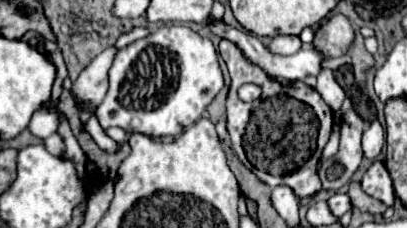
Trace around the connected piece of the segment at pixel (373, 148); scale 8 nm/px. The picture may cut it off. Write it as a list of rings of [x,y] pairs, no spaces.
[[[373,121],[367,125],[365,133],[363,133],[363,153],[367,159],[377,159],[381,149],[385,145],[385,133],[383,127],[379,125],[379,121]]]

